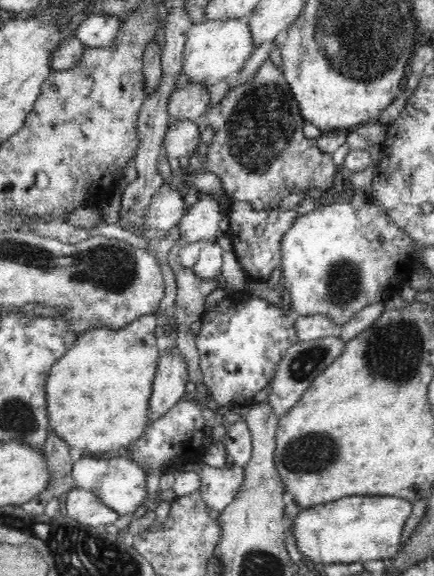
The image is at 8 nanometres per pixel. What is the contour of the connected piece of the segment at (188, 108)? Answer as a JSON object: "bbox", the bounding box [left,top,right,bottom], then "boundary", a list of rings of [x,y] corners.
{"bbox":[170,82,210,120],"boundary":[[[191,82],[190,86],[176,90],[170,97],[171,120],[201,120],[209,110],[210,98],[210,86],[199,82]]]}

